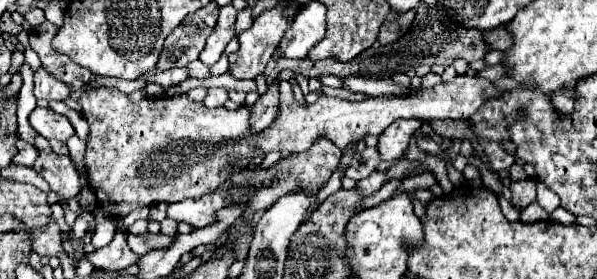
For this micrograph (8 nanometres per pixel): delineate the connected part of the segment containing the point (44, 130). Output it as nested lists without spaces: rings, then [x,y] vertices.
[[[35,108],[29,114],[29,122],[45,138],[55,138],[55,140],[67,142],[75,134],[71,122],[65,116],[55,114],[51,108]]]

